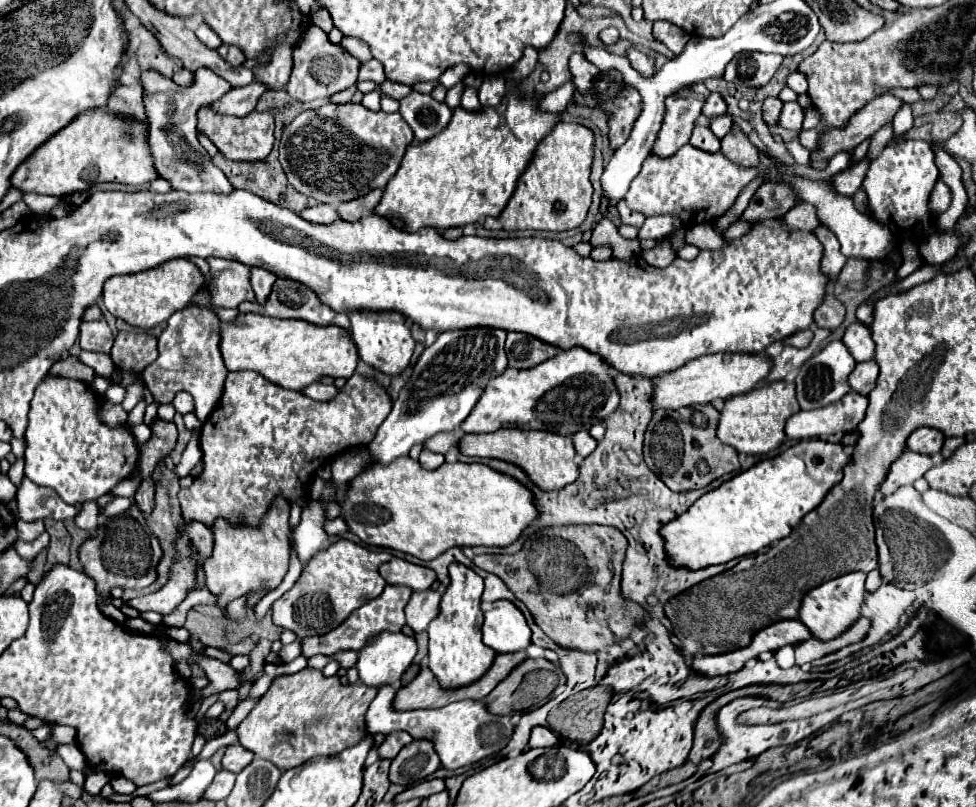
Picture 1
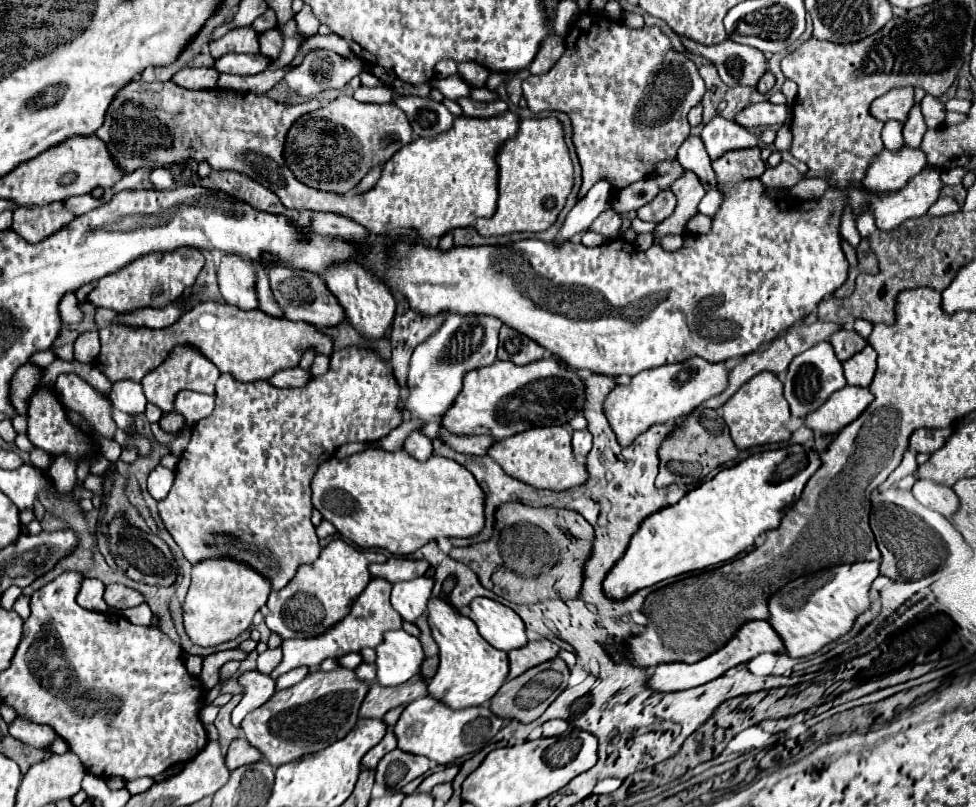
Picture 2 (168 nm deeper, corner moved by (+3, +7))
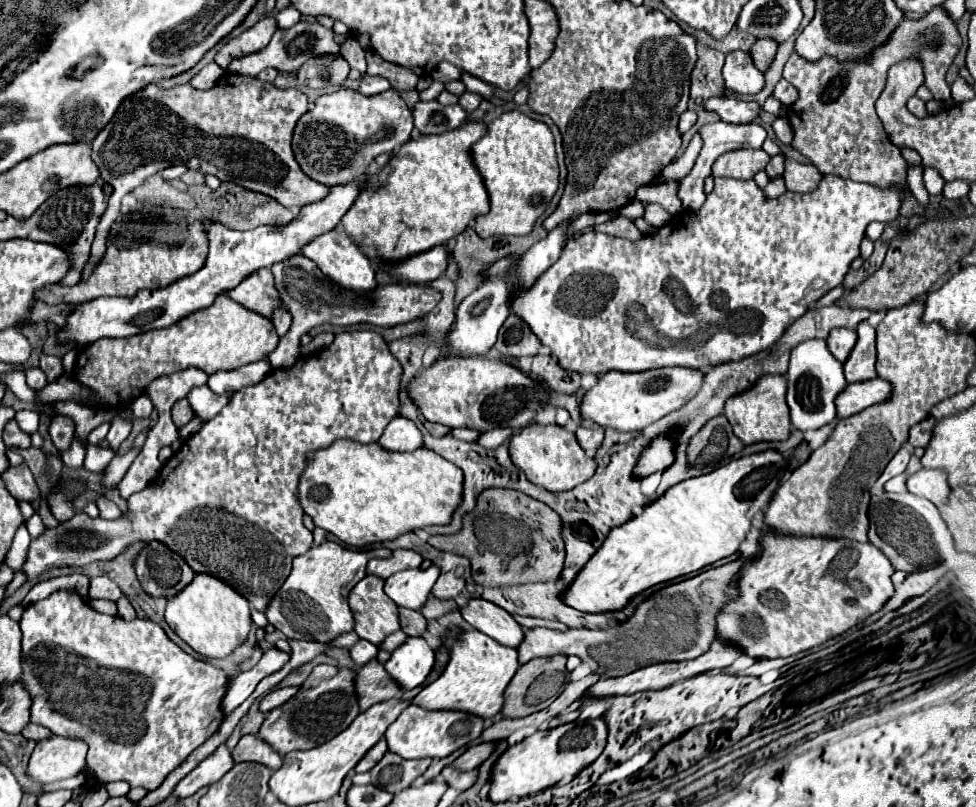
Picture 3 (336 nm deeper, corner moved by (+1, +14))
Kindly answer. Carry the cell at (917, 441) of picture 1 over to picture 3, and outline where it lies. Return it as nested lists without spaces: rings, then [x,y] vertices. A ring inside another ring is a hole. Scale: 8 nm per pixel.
[[[928,416],[926,420],[922,420],[922,422],[918,422],[916,426],[912,426],[912,428],[910,428],[910,438],[908,438],[908,442],[910,442],[912,446],[922,446],[922,448],[926,448],[928,442],[930,442],[930,438],[932,438],[932,428],[934,428],[934,424],[936,424],[936,418]]]

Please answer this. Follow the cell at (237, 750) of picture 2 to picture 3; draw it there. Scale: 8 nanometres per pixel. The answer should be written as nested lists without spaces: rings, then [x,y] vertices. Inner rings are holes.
[[[242,736],[232,752],[232,758],[234,762],[258,762],[268,766],[270,770],[278,770],[282,766],[282,756],[276,754],[258,736]]]

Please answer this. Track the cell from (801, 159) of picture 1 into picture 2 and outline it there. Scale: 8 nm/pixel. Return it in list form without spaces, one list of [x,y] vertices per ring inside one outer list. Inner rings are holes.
[[[782,125],[780,131],[776,133],[776,141],[774,141],[774,147],[776,151],[788,151],[792,145],[792,131],[788,125]]]

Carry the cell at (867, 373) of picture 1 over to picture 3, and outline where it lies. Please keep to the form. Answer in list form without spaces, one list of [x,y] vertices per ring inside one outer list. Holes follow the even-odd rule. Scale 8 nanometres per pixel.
[[[864,322],[856,328],[858,342],[844,364],[844,376],[848,384],[876,378],[876,330]]]

